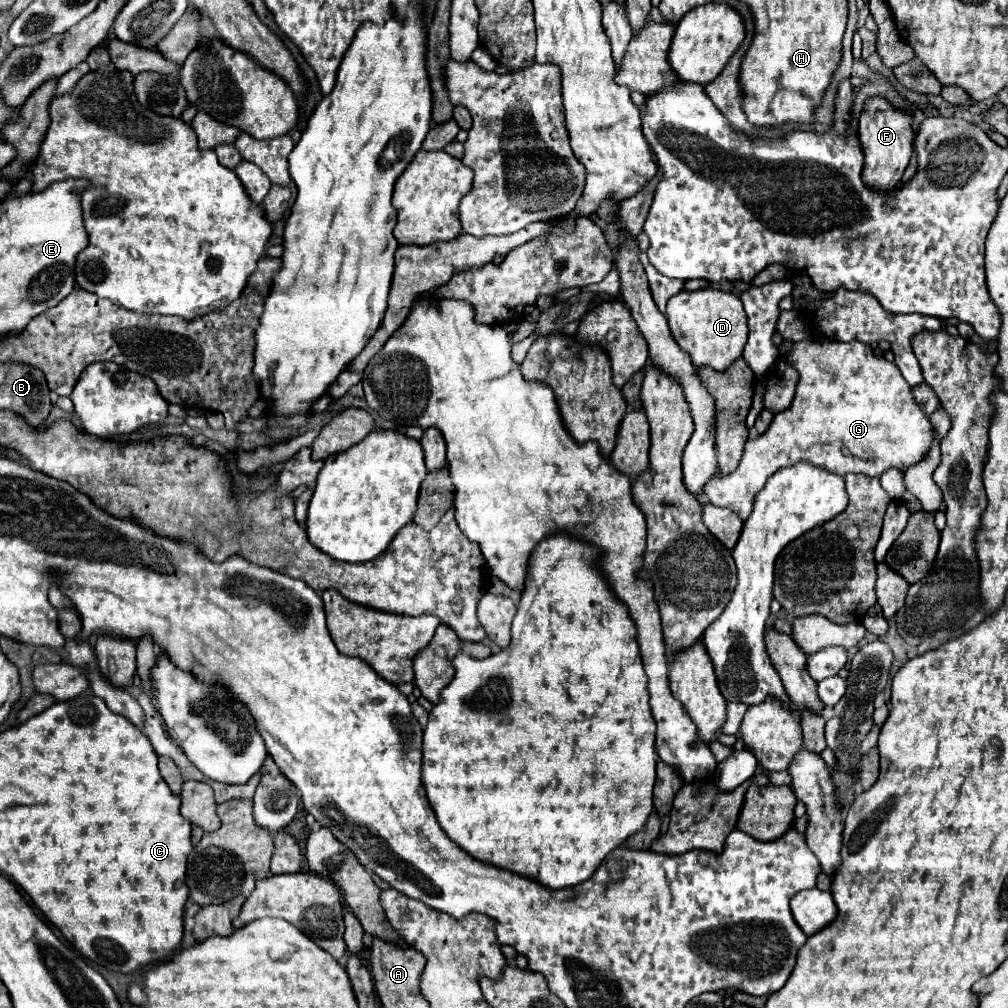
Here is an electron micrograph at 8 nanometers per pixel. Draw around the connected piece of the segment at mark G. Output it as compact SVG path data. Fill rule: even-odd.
M806 338L792 346L788 360L800 372L800 382L792 404L774 414L770 428L754 440L748 440L744 446L744 456L740 466L732 474L716 472L702 488L710 504L728 508L746 520L752 512L754 496L764 488L766 480L780 468L792 466L796 462L810 462L838 476L850 472L864 474L870 478L882 476L890 468L908 470L918 464L930 450L936 432L928 416L914 402L908 382L902 378L898 366L884 358L874 356L872 348L864 342L834 342L826 338Z

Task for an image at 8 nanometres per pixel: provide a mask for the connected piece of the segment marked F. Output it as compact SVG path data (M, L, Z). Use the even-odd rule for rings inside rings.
M870 96L864 102L864 108L858 118L860 142L864 146L864 182L878 190L892 190L898 186L914 144L914 128L912 128L912 112L894 106L884 96Z

